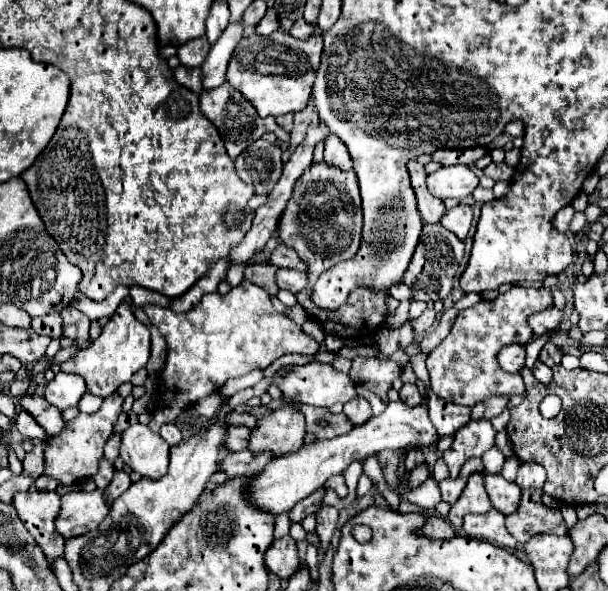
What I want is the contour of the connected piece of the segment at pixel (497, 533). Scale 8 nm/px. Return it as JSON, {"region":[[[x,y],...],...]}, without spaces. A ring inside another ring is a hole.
{"region":[[[489,510],[487,514],[467,514],[463,518],[463,530],[469,538],[485,540],[499,548],[513,550],[517,546],[515,538],[505,528],[505,516],[497,510]]]}

